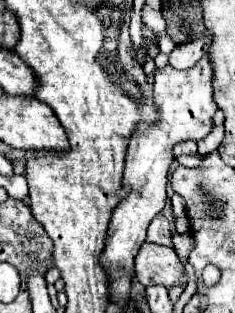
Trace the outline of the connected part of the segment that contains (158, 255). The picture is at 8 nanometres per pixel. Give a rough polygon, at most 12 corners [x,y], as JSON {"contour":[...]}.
{"contour":[[143,243],[135,277],[145,287],[185,285],[171,247]]}

